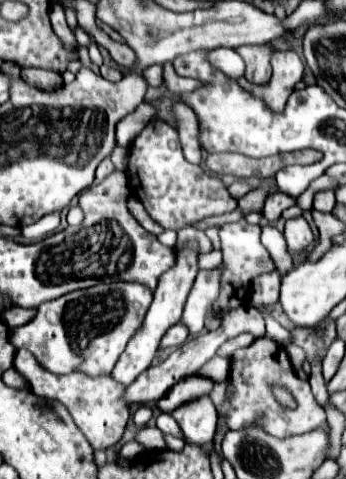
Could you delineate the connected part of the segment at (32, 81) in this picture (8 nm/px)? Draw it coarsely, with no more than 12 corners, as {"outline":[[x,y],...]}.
{"outline":[[23,69],[21,77],[41,91],[63,85],[59,73]]}

